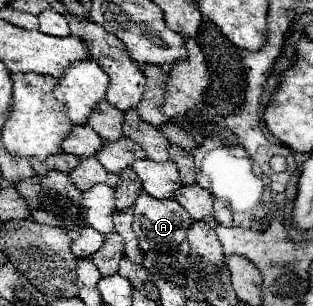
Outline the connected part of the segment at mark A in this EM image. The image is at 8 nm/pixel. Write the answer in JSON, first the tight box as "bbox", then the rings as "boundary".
{"bbox":[133,192,191,252],"boundary":[[[139,192],[133,214],[133,232],[143,250],[175,252],[185,238],[185,228],[191,224],[191,216],[177,200],[157,200],[147,192]]]}

